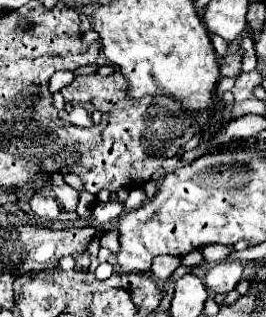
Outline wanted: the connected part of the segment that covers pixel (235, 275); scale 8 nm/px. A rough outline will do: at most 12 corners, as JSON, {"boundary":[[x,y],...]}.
{"boundary":[[219,262],[205,274],[215,294],[235,290],[243,274],[241,262]]}

